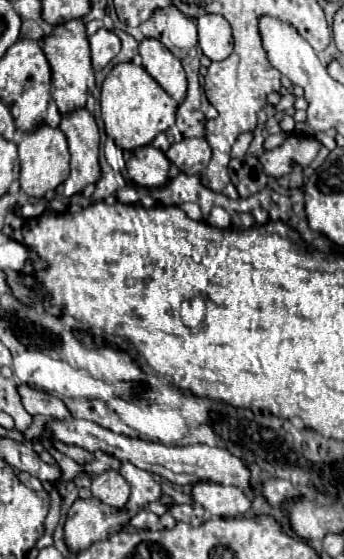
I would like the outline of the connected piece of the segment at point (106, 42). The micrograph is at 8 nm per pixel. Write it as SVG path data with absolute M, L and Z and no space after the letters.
M97 30L93 36L89 36L91 44L91 60L93 60L93 70L101 70L107 66L119 52L121 52L121 42L111 30Z

